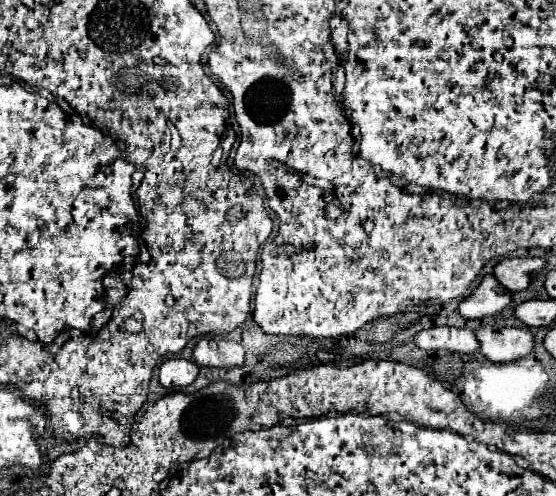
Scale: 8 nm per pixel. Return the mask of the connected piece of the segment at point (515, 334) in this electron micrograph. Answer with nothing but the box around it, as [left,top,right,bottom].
[476,328,534,362]

